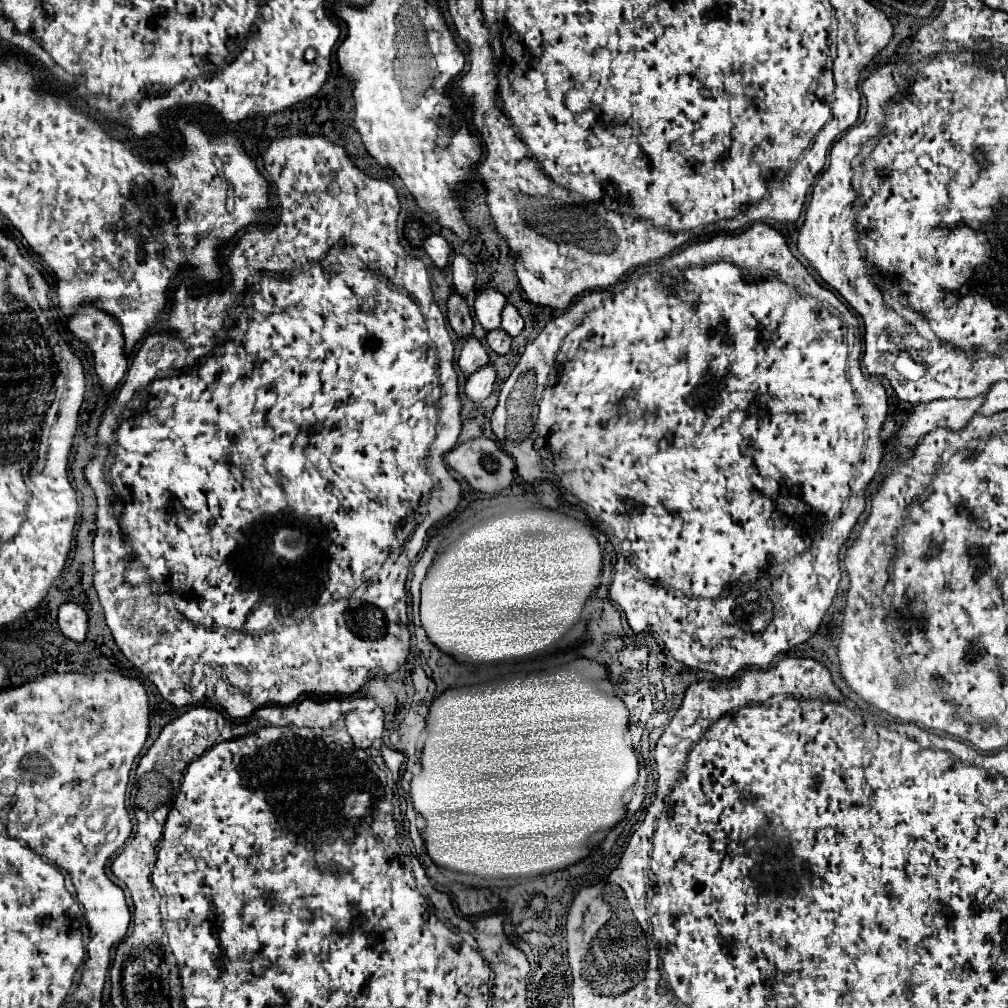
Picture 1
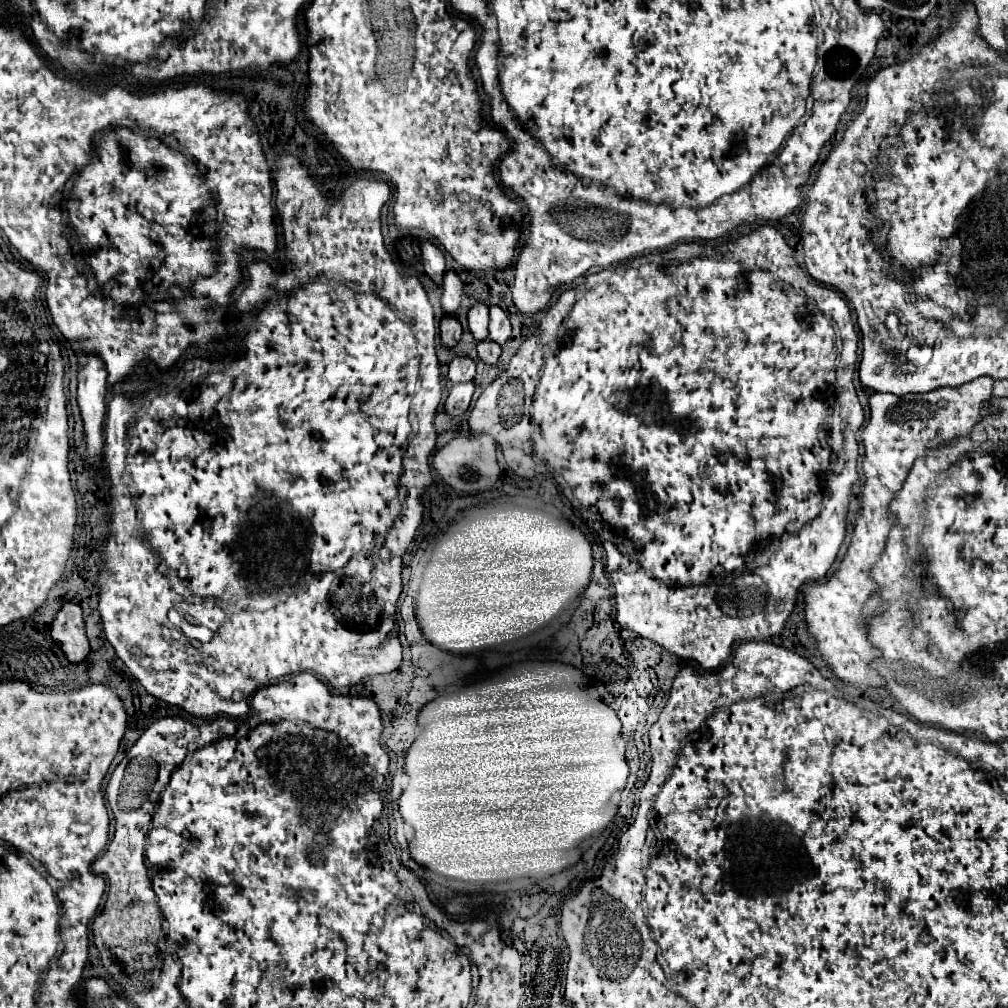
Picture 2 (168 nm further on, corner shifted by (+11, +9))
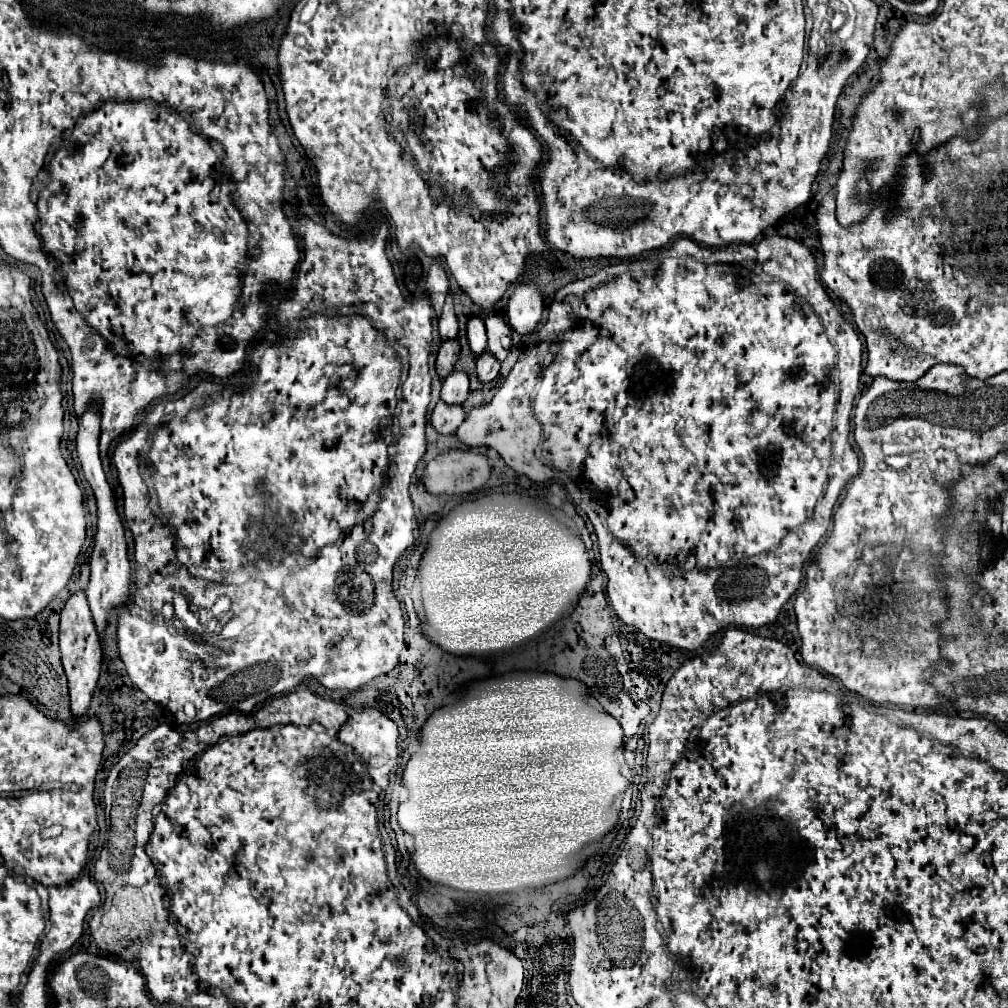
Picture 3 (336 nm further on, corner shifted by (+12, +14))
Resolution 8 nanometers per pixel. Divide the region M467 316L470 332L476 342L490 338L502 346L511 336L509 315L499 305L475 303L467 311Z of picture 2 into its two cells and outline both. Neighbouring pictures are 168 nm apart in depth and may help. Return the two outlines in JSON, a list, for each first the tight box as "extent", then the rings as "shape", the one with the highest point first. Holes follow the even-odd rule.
[{"extent":[467,302,489,341],"shape":[[[478,302],[467,311],[470,332],[475,341],[489,338],[489,306]]]},{"extent":[489,305,511,346],"shape":[[[499,305],[489,306],[489,338],[500,346],[511,336],[509,315]]]}]

